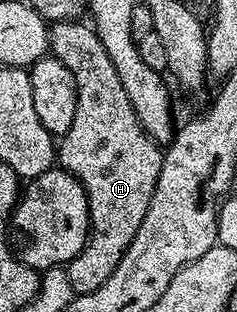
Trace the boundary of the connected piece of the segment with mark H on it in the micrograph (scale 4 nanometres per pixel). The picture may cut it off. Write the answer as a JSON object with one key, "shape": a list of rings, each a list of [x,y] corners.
{"shape":[[[70,19],[50,24],[49,30],[50,54],[59,59],[61,65],[73,73],[73,81],[77,81],[77,113],[73,113],[73,125],[58,140],[57,163],[63,170],[77,177],[77,181],[81,181],[87,194],[91,232],[87,235],[87,244],[81,253],[66,264],[66,269],[67,280],[75,294],[88,295],[109,281],[113,269],[121,265],[125,249],[129,249],[133,237],[137,237],[137,229],[141,229],[141,221],[145,221],[149,201],[157,189],[163,151],[160,144],[153,142],[149,133],[145,133],[141,121],[137,121],[129,93],[125,93],[125,85],[121,85],[121,77],[117,77],[117,69],[113,69],[113,61],[109,61],[109,53],[105,53],[105,45],[101,45],[94,26],[87,21]]]}

